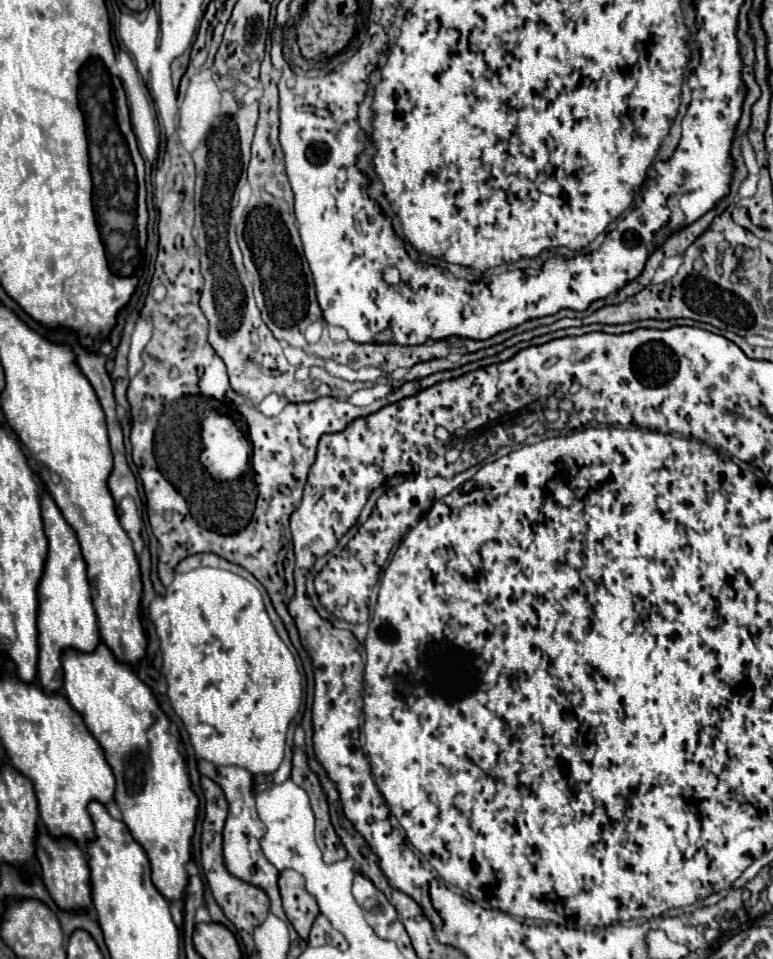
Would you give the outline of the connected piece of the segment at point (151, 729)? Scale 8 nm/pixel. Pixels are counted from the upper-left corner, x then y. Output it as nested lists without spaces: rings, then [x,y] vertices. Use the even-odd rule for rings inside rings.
[[[104,643],[98,645],[94,653],[66,651],[62,655],[64,667],[64,695],[70,705],[82,715],[88,731],[102,745],[106,761],[110,763],[116,777],[116,805],[122,811],[122,821],[130,829],[132,837],[146,849],[152,865],[152,881],[156,889],[168,899],[178,901],[184,897],[190,883],[186,865],[192,859],[192,837],[198,817],[198,797],[192,791],[190,777],[186,773],[184,757],[180,755],[178,739],[170,733],[170,723],[164,711],[158,707],[152,691],[144,685],[130,665],[122,665],[114,659]]]

